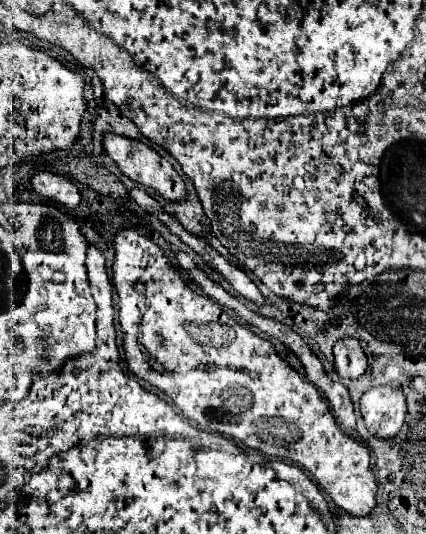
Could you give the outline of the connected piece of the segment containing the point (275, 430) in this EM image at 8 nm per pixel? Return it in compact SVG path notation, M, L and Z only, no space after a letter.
M133 229L117 233L113 285L133 285L135 293L139 293L141 321L137 341L161 363L161 367L141 367L135 369L135 373L167 393L181 409L183 417L195 421L195 425L207 433L217 431L225 437L241 441L249 449L297 463L301 469L311 473L313 481L327 491L339 509L353 517L363 517L375 507L377 483L369 469L369 449L337 427L327 403L319 397L313 383L307 383L291 367L287 367L267 339L239 325L237 319L221 309L221 305L189 287L163 249Z

